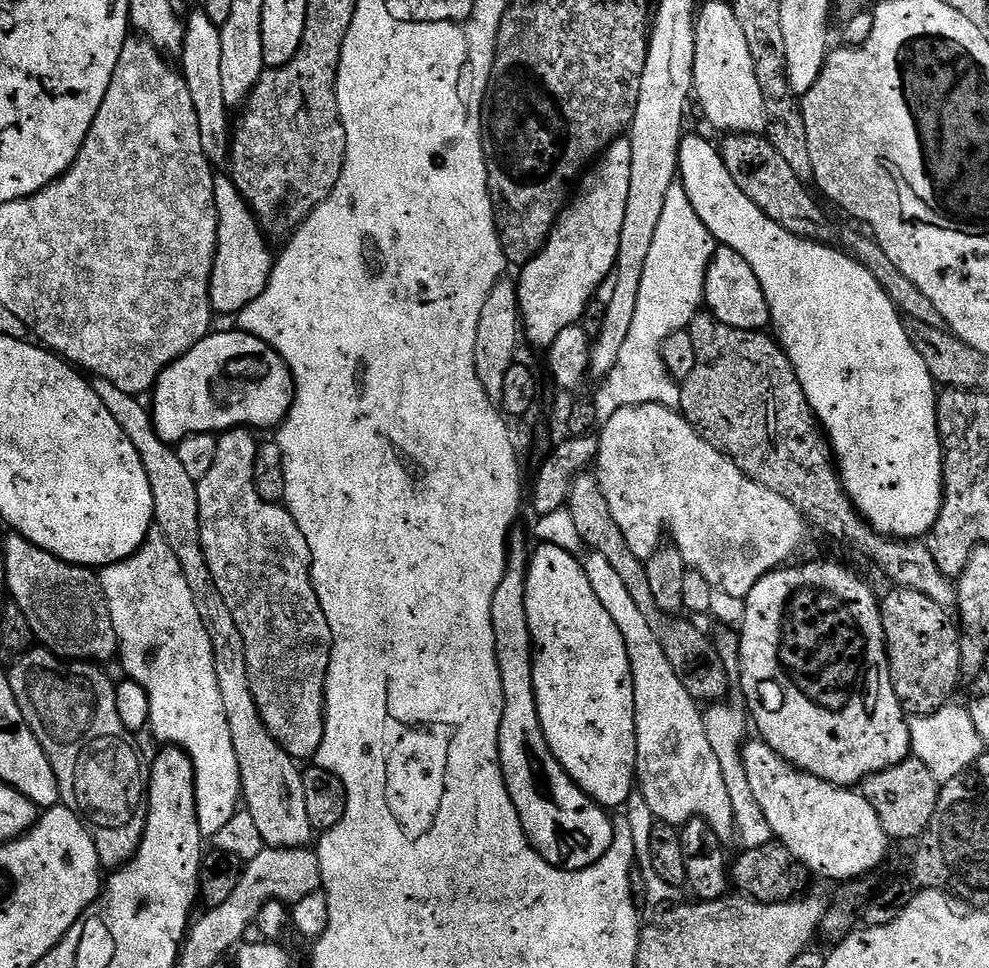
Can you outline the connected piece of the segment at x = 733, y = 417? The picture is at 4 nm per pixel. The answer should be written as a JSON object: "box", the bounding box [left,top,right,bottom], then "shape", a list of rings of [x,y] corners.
{"box":[679,314,956,609],"shape":[[[697,314],[686,331],[694,338],[694,371],[680,384],[679,411],[693,430],[727,460],[735,462],[751,480],[766,486],[766,490],[774,490],[774,494],[782,494],[782,498],[794,505],[811,525],[818,524],[836,539],[853,544],[862,555],[869,556],[893,580],[893,585],[921,591],[938,605],[955,609],[956,584],[953,577],[944,576],[942,570],[938,570],[937,553],[931,552],[920,538],[898,540],[881,536],[852,505],[840,480],[831,443],[798,382],[794,366],[779,343],[763,331],[747,332],[726,326],[711,314]]]}

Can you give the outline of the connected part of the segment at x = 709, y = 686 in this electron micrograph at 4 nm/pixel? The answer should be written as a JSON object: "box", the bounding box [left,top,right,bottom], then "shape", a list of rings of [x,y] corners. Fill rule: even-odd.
{"box":[566,475,729,702],"shape":[[[595,475],[579,476],[568,495],[566,512],[572,515],[572,528],[589,544],[592,552],[602,554],[615,572],[626,582],[626,590],[630,590],[630,598],[638,605],[638,610],[646,614],[646,622],[650,622],[650,630],[654,630],[654,638],[662,642],[662,650],[666,650],[666,658],[670,658],[670,666],[674,666],[674,674],[686,686],[686,690],[697,702],[720,702],[728,692],[729,669],[725,668],[716,654],[716,646],[712,636],[702,634],[702,630],[694,630],[691,619],[673,619],[654,602],[654,594],[650,594],[650,581],[646,578],[645,561],[640,560],[626,546],[626,538],[622,538],[622,530],[618,530],[618,522],[614,522],[614,514],[610,514],[610,506],[606,506],[606,494],[602,494],[602,486]]]}

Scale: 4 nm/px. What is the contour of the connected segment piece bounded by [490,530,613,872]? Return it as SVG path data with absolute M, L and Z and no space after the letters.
M519 530L513 531L508 541L508 565L502 582L498 582L498 590L494 590L494 602L490 602L504 695L502 722L498 730L498 754L508 793L536 853L556 868L576 872L579 868L588 868L598 862L606 850L610 850L613 817L590 799L570 778L570 774L566 774L544 737L534 694L532 635L530 622L526 618L529 559L527 538Z

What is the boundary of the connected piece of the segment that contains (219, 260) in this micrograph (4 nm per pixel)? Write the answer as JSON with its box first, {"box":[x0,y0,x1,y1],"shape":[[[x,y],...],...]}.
{"box":[210,175,274,317],"shape":[[[214,175],[214,202],[216,203],[216,213],[218,214],[218,242],[216,243],[216,257],[212,267],[212,277],[210,278],[210,302],[213,313],[224,316],[235,317],[243,308],[250,306],[262,290],[270,282],[270,274],[274,263],[274,252],[268,249],[269,237],[260,226],[252,208],[244,201],[242,194],[236,189],[236,183],[232,181],[231,175]]]}

